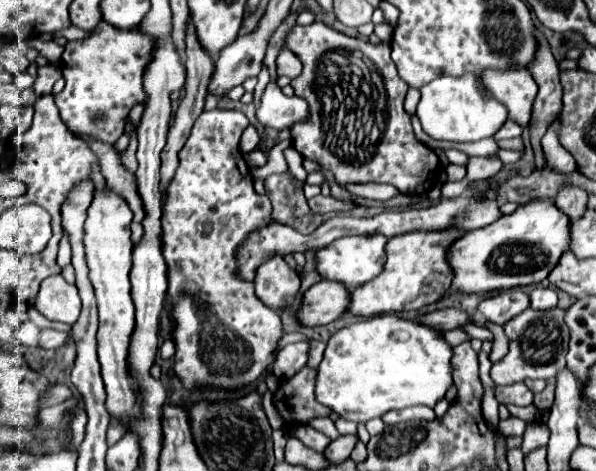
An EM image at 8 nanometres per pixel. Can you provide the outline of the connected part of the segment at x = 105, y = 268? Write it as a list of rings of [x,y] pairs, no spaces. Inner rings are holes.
[[[114,192],[96,194],[88,218],[84,222],[84,252],[88,264],[88,278],[94,286],[98,304],[98,362],[102,366],[102,380],[106,386],[106,408],[118,420],[130,420],[136,414],[136,382],[128,372],[128,338],[134,330],[134,304],[130,298],[130,266],[132,266],[132,240],[130,240],[132,210]]]

